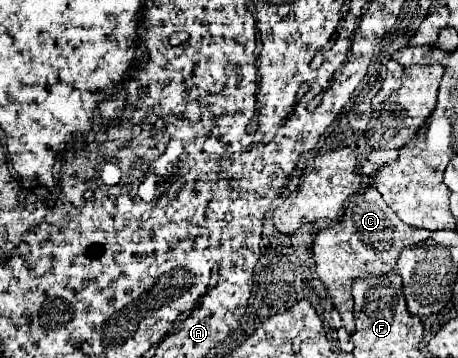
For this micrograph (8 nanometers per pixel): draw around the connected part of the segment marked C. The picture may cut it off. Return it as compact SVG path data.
M369 186L365 192L357 192L357 200L351 200L343 214L343 220L317 233L313 242L315 270L325 288L329 290L333 306L339 310L347 332L355 330L351 282L357 276L385 274L393 270L401 250L427 240L429 234L429 230L413 228L401 222L399 216L385 204L383 196L373 186Z

